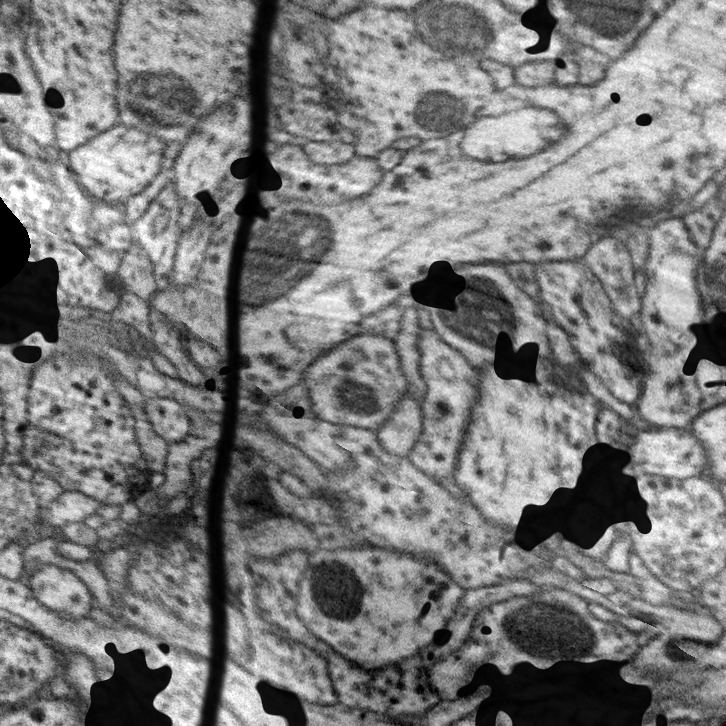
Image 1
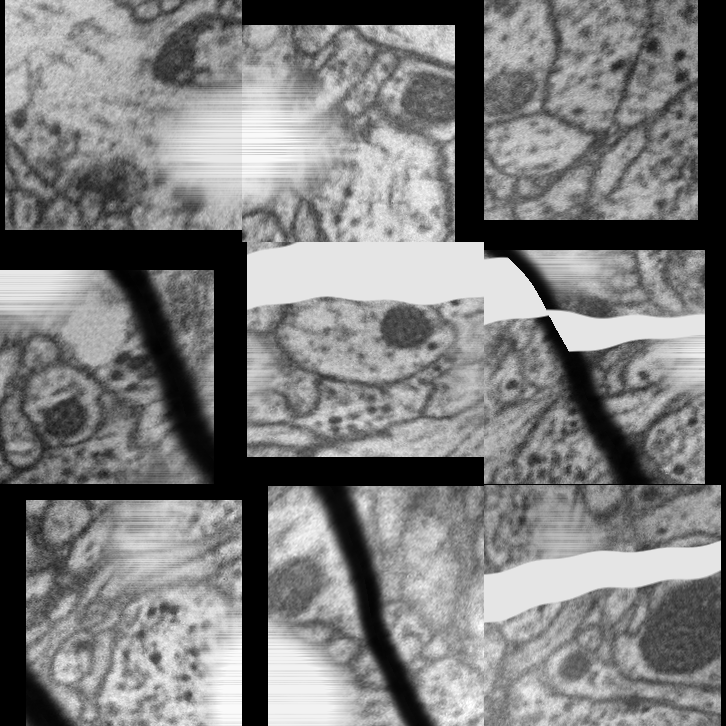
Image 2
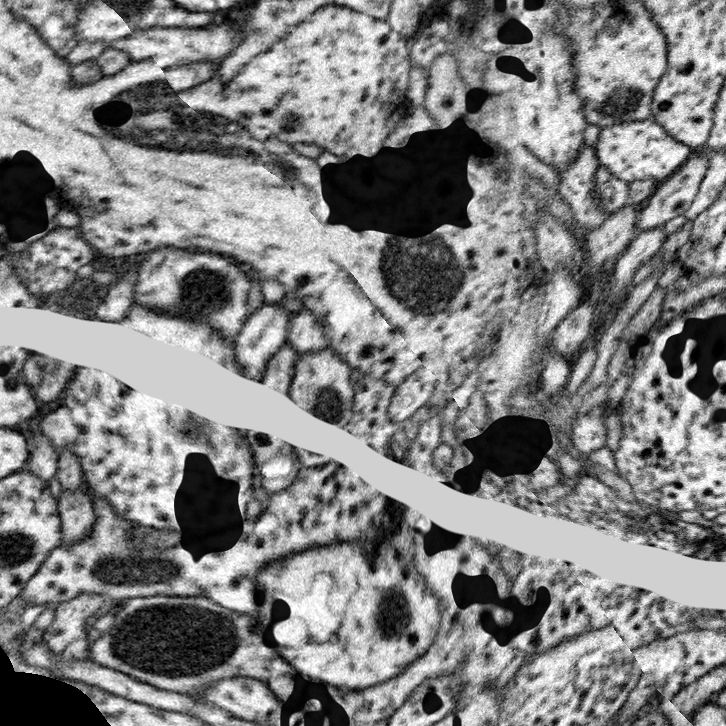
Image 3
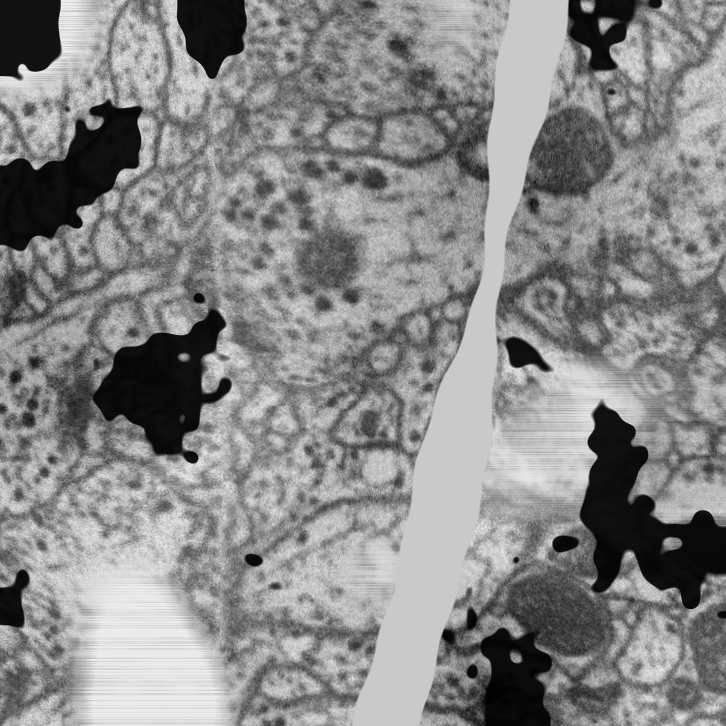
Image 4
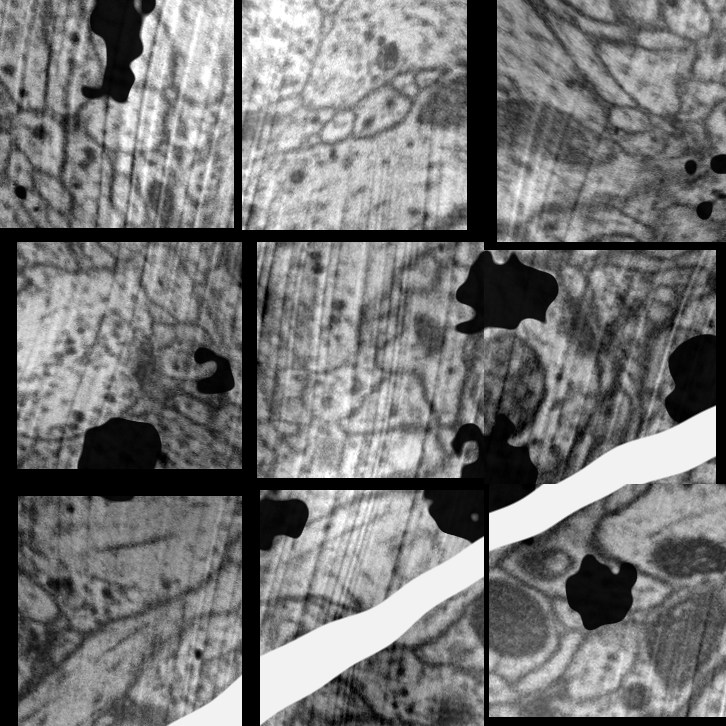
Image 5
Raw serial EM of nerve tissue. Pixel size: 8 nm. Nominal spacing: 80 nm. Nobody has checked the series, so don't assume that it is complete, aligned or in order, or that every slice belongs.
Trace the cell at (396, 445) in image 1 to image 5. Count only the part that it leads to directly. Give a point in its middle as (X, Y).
(452, 307)

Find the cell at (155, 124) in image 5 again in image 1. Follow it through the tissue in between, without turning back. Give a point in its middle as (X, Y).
(118, 163)

